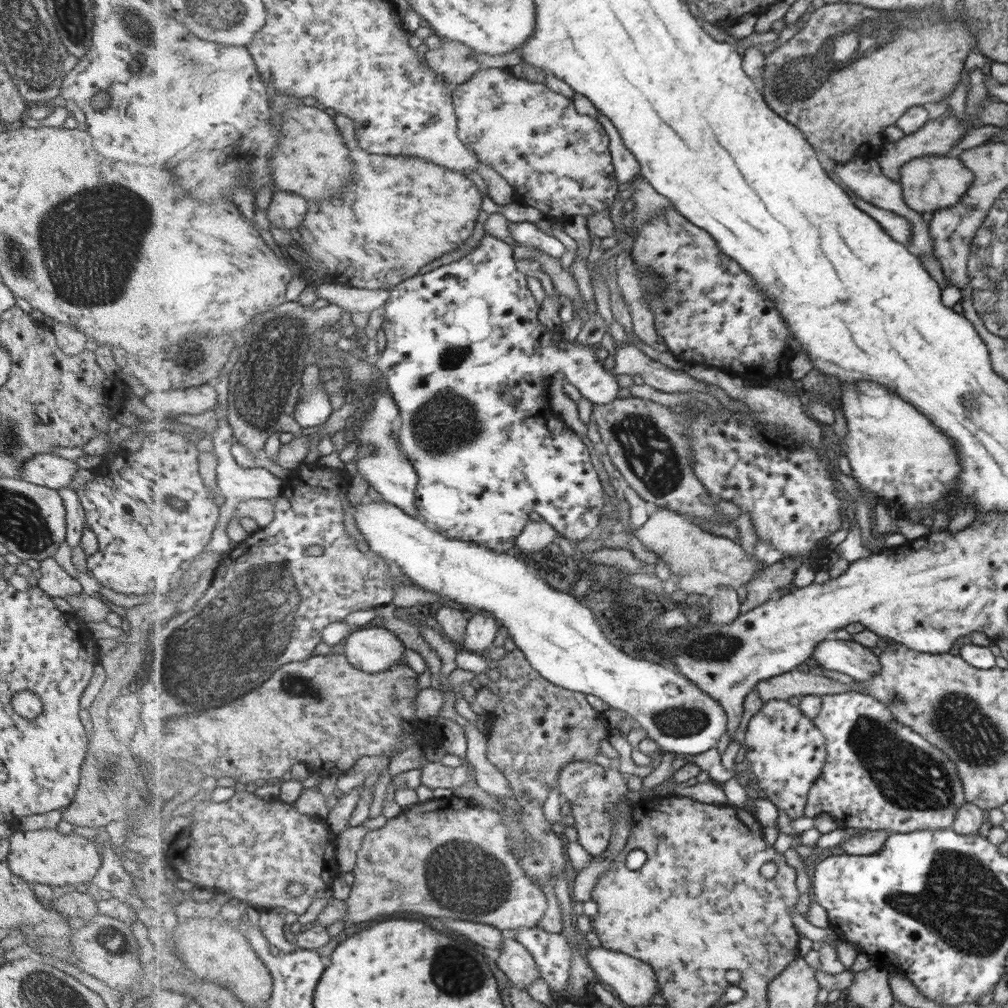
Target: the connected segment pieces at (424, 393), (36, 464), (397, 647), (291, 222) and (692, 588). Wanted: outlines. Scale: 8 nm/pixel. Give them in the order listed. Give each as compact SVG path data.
M486 235L475 250L470 251L458 261L441 265L421 275L415 274L413 278L409 278L401 285L394 287L390 291L389 299L384 306L385 318L381 326L381 330L386 336L386 345L380 356L371 359L386 377L385 384L400 407L396 431L401 449L416 467L420 478L417 489L420 518L428 527L448 535L449 538L475 542L477 545L490 548L497 553L511 553L516 549L517 537L530 522L529 518L533 512L552 524L560 536L573 542L581 540L586 545L593 538L593 531L599 524L606 503L601 480L599 480L597 470L591 462L589 448L574 431L571 432L571 429L567 428L567 438L563 438L563 444L559 444L559 448L551 448L549 446L551 440L543 440L543 438L549 438L547 422L541 422L543 420L541 410L543 410L543 404L546 402L546 394L543 394L543 390L545 390L545 380L555 376L557 370L563 372L565 378L571 380L579 388L582 396L594 405L611 404L619 398L619 390L621 390L621 386L617 382L617 374L611 370L606 370L603 361L597 360L595 348L583 346L583 344L573 341L569 344L569 351L567 351L568 346L565 346L566 352L563 350L559 352L559 350L555 350L555 342L563 338L562 333L555 330L553 332L543 332L543 330L539 332L539 304L527 286L528 276L517 268L518 261L515 254L516 249L508 241Z
M52 452L45 455L35 455L22 462L20 478L47 488L57 490L67 487L71 477L79 467L73 460L57 457Z
M359 628L344 639L344 654L348 661L371 674L405 664L403 652L403 642L388 628Z
M276 190L267 211L275 227L287 232L293 229L299 231L307 218L308 203L300 194Z
M652 506L649 520L634 533L645 548L659 556L660 561L654 565L659 583L665 582L673 573L678 573L678 589L687 595L705 594L711 598L722 586L741 588L755 576L755 572L766 568L754 554L745 554L737 541L708 533L693 525L690 517L685 518L678 511L664 506Z

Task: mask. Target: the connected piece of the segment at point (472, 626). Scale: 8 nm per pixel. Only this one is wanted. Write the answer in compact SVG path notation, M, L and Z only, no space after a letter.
M487 612L476 613L469 619L462 647L477 653L485 653L486 648L495 642L501 626L499 621Z

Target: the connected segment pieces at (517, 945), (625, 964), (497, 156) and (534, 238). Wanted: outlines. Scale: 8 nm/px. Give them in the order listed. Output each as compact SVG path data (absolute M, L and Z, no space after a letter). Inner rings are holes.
M505 938L496 960L498 968L511 980L511 984L527 989L542 978L541 969L533 955L517 938Z
M589 947L586 950L586 959L596 972L599 981L603 981L613 988L615 996L623 1003L629 1006L649 1006L651 998L655 994L660 994L660 986L658 983L658 975L654 968L631 956L607 947Z
M488 68L477 71L471 80L457 86L453 94L456 104L460 140L476 151L476 155L480 158L482 164L488 164L497 172L501 173L514 186L515 192L519 196L523 196L523 200L527 206L538 208L551 217L570 215L571 217L585 216L586 218L602 210L616 208L619 183L617 182L617 178L615 178L615 165L612 161L611 152L609 152L609 136L607 136L603 124L598 123L595 117L579 114L575 110L575 102L573 102L572 98L551 90L546 83L533 83L529 80L515 77L510 70L504 68Z
M510 222L508 225L511 236L523 246L538 248L551 258L561 258L565 254L565 244L551 233L543 232L533 222Z

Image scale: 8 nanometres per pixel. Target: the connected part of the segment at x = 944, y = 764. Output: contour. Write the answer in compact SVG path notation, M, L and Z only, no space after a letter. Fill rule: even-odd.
M853 691L827 694L815 723L824 735L828 760L817 784L809 794L804 816L831 815L839 828L889 833L911 833L915 830L950 829L957 810L965 804L963 784L957 775L956 764L944 751L929 743L910 727L897 722L895 716L880 700L867 693Z

